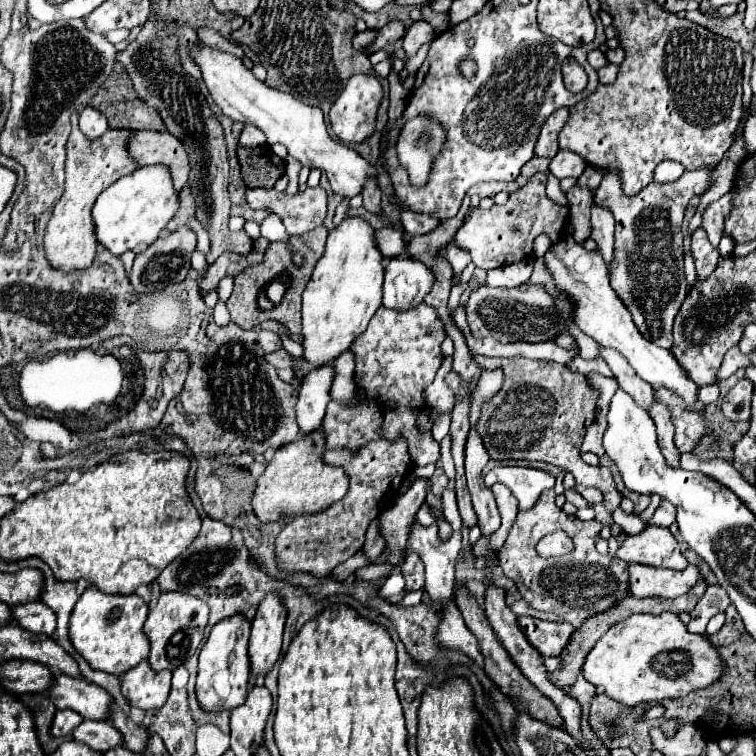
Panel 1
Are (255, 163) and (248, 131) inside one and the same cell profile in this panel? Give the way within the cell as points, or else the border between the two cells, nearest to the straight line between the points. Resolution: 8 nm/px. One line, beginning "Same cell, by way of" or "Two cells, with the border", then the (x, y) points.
Two cells, with the border (239, 144), (241, 144), (243, 147), (248, 147), (250, 150), (256, 149), (261, 145), (266, 146)

